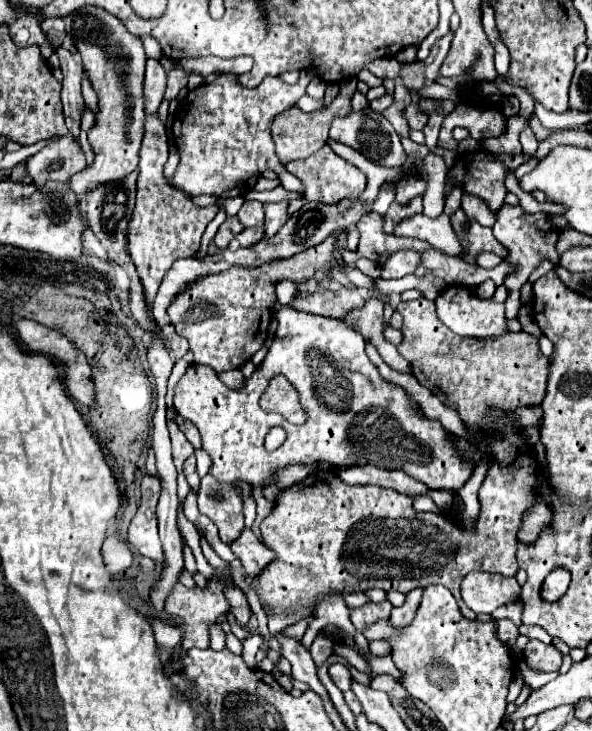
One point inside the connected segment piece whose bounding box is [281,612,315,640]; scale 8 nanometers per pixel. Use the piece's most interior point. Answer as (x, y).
(297, 631)

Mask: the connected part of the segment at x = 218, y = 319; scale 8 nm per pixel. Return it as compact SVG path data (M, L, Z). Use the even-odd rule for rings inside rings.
M338 232L330 238L326 238L322 244L308 248L308 252L300 252L288 260L270 260L268 264L260 264L260 268L230 268L228 272L202 276L200 280L196 280L196 284L190 284L188 288L184 288L184 292L180 292L180 296L176 296L172 300L172 304L168 306L168 316L170 316L176 332L188 340L190 350L194 352L194 362L212 366L216 372L240 368L266 340L270 306L276 298L274 282L280 278L288 278L296 284L308 282L308 280L314 280L314 270L322 270L328 278L330 264L336 256L336 250L334 250L336 236L338 236Z

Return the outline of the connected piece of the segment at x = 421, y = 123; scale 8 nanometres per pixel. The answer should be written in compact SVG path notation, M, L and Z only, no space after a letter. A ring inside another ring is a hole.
M410 104L408 109L403 111L411 130L423 130L428 123L428 116L415 104Z

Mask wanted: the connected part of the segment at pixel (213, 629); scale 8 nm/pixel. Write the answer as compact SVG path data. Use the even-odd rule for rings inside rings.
M218 624L210 626L210 648L216 648L216 650L226 648L226 632Z

